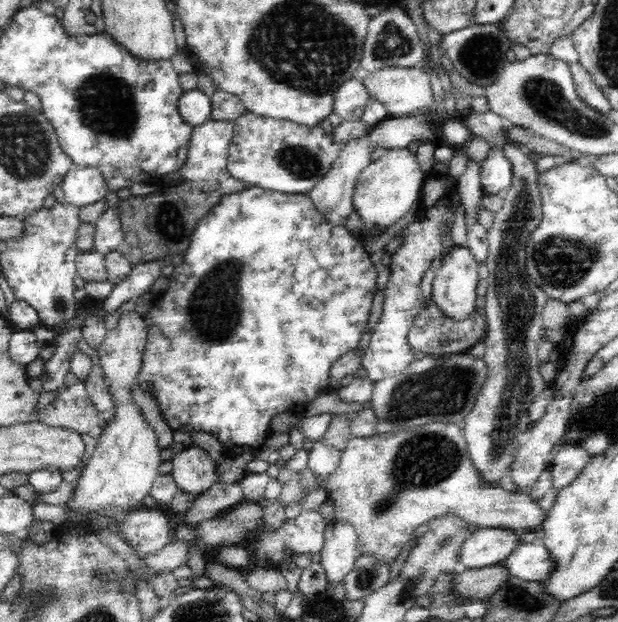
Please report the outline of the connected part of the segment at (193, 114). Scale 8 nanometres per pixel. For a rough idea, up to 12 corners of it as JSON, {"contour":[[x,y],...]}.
{"contour":[[198,88],[184,90],[177,102],[188,125],[212,118],[212,100]]}

